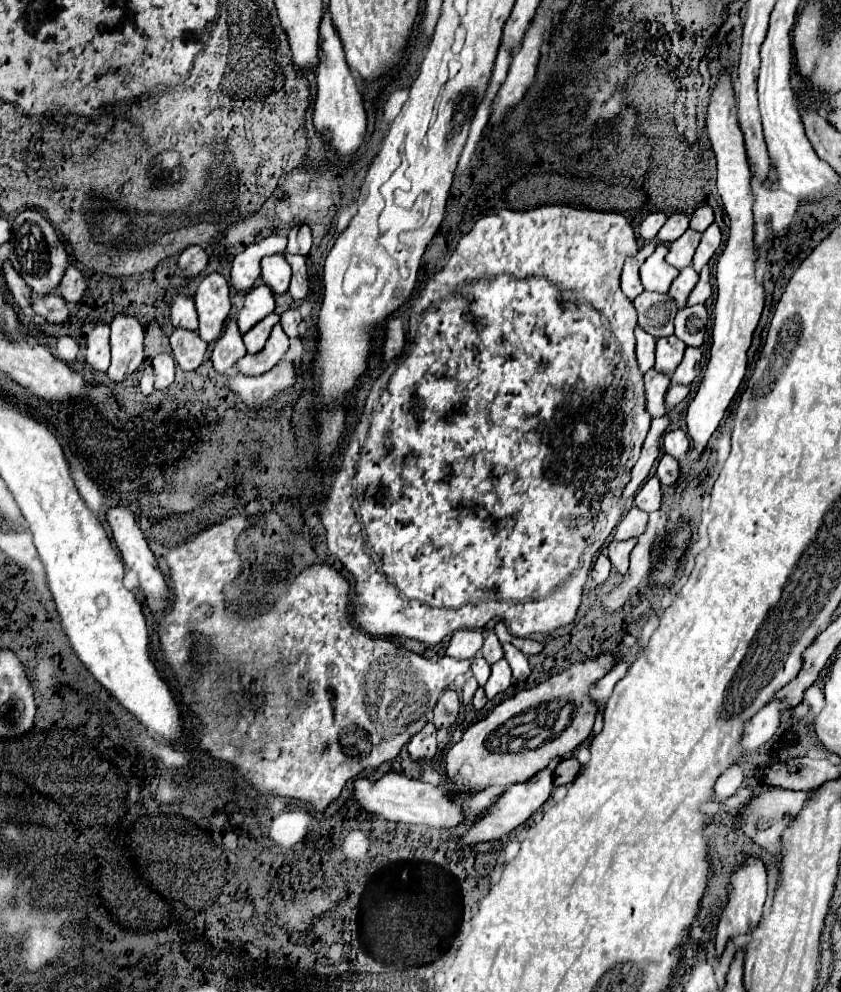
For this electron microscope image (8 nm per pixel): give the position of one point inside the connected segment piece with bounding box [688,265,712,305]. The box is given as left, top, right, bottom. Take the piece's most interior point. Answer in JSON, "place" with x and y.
{"place":[703,290]}

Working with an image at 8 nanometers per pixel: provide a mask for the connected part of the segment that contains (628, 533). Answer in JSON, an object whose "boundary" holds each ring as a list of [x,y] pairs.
{"boundary":[[[632,507],[620,521],[620,525],[616,527],[614,531],[614,539],[616,541],[624,541],[624,539],[630,539],[630,537],[640,537],[644,527],[648,523],[648,513],[638,509],[638,507]]]}

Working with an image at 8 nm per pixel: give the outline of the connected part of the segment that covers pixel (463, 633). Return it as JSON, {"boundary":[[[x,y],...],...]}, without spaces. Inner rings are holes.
{"boundary":[[[460,629],[452,635],[446,655],[454,659],[472,659],[480,651],[482,643],[484,637],[478,629]]]}

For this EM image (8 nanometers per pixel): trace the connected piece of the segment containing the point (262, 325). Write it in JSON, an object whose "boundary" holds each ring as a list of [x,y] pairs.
{"boundary":[[[270,313],[268,317],[264,317],[264,321],[256,323],[246,335],[244,335],[244,343],[246,343],[246,349],[248,353],[258,353],[264,345],[266,345],[266,339],[272,331],[272,325],[278,323],[278,315],[276,313]]]}

